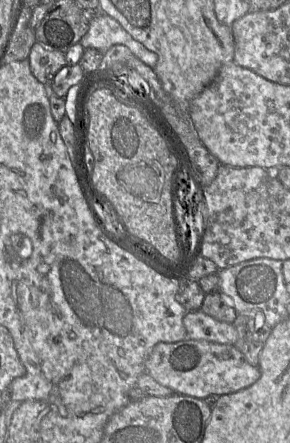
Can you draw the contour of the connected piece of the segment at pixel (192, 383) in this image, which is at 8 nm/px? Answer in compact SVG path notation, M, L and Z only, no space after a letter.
M193 339L157 343L145 362L145 370L156 382L173 392L199 399L239 391L261 376L259 367L251 365L234 345Z

